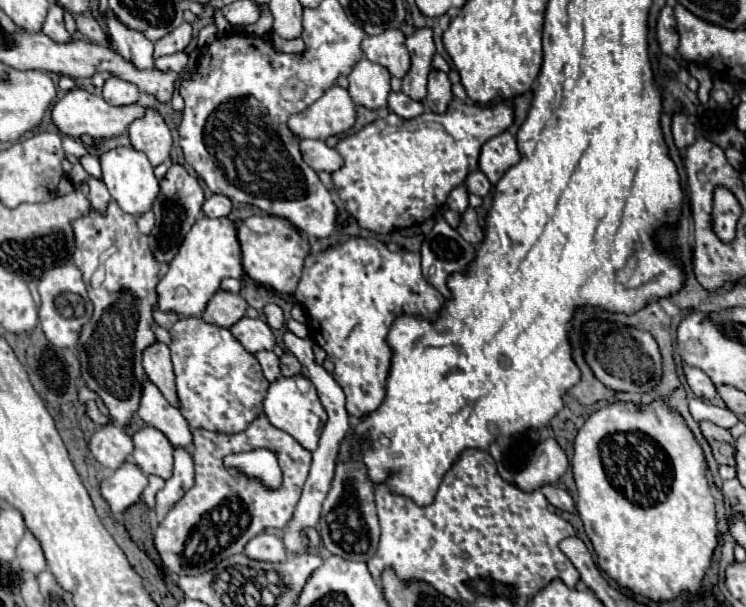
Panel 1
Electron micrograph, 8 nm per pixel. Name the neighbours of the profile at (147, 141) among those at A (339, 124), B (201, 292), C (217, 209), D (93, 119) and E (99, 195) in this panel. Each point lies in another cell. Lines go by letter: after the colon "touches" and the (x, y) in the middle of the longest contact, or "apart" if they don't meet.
A: apart
B: apart
C: apart
D: touches (136, 118)
E: apart

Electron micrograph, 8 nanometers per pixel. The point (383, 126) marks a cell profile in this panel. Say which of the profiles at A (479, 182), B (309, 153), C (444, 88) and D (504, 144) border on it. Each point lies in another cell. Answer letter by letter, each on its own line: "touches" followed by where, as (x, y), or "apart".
A: touches (469, 174)
B: touches (342, 158)
C: touches (444, 111)
D: touches (484, 143)

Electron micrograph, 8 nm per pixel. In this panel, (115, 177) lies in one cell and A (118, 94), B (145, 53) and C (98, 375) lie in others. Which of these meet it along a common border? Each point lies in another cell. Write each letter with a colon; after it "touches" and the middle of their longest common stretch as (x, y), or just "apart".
A: apart
B: apart
C: touches (122, 209)

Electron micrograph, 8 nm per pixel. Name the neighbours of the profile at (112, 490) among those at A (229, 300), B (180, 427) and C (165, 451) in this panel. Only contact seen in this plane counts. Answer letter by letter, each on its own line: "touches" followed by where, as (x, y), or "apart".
A: apart
B: apart
C: touches (139, 466)

